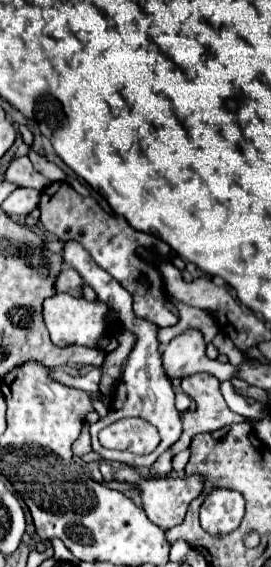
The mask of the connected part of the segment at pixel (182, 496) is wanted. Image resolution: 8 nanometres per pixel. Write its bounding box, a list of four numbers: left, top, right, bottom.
[115,466,201,530]

